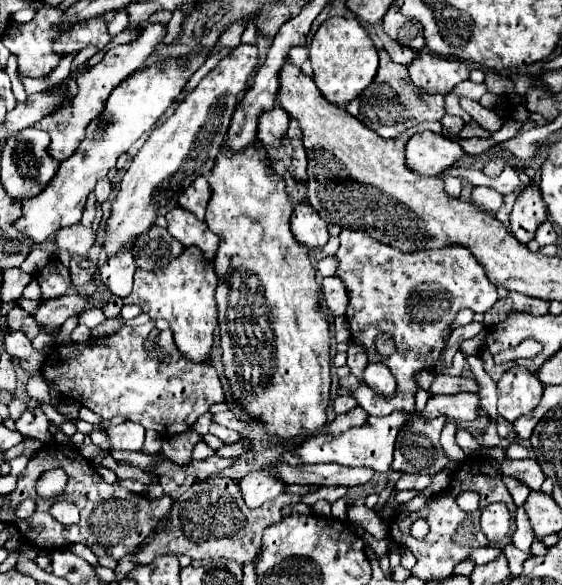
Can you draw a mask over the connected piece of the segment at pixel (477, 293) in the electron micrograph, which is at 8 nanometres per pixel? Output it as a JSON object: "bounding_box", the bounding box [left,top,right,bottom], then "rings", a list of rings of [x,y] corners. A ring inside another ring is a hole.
{"bounding_box":[336,230,498,394],"rings":[[[342,230],[340,250],[336,252],[336,260],[338,260],[336,276],[346,284],[348,298],[350,298],[348,312],[346,312],[346,318],[350,324],[350,342],[362,344],[370,362],[384,362],[386,366],[390,366],[390,370],[394,370],[394,376],[398,378],[398,394],[416,394],[420,388],[416,384],[416,374],[426,368],[434,368],[436,364],[442,362],[440,354],[446,346],[450,324],[459,311],[470,308],[476,313],[485,313],[498,300],[496,286],[488,280],[478,260],[464,246],[402,252],[398,248],[386,246],[370,238],[368,234],[354,232],[354,230]],[[378,332],[394,334],[398,350],[390,358],[382,358],[374,350],[374,336]]]}

